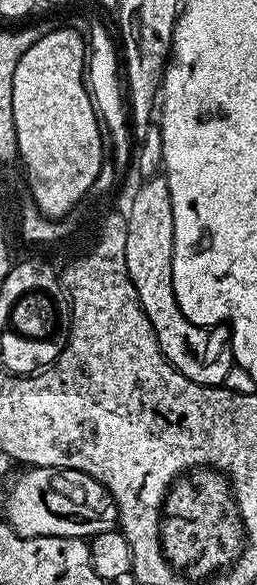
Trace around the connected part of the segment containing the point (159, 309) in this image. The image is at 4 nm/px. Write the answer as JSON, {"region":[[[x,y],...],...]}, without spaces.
{"region":[[[163,177],[143,180],[139,184],[132,204],[126,208],[128,232],[126,233],[126,269],[130,281],[134,281],[134,289],[138,293],[138,301],[150,321],[152,330],[158,337],[160,352],[166,356],[173,367],[177,367],[190,381],[201,383],[204,387],[219,387],[223,384],[228,370],[234,366],[231,350],[208,351],[209,332],[197,327],[178,309],[178,301],[174,297],[172,284],[172,254],[174,253],[174,209],[170,205],[170,185]]]}

